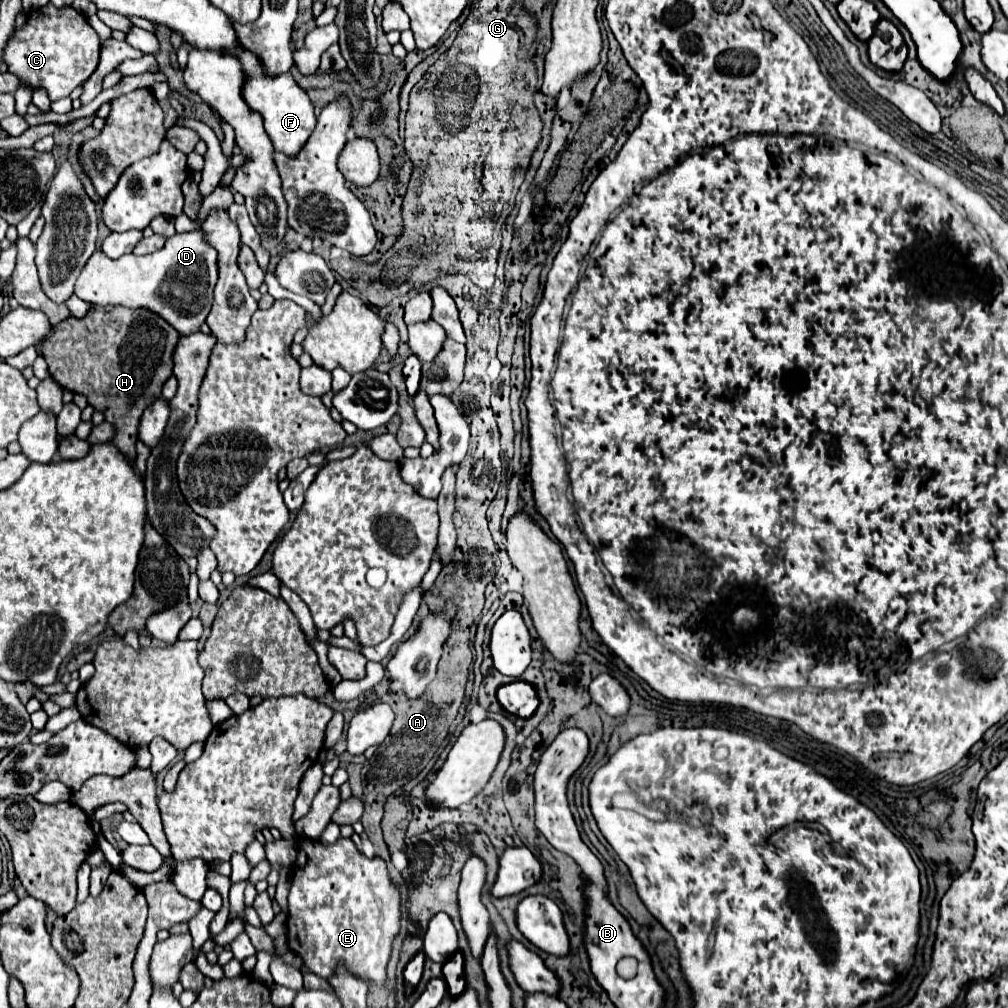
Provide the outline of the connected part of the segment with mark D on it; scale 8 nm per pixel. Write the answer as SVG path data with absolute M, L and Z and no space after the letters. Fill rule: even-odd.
M194 230L174 234L166 240L164 248L144 256L124 254L114 260L102 250L96 250L76 280L76 296L96 306L150 308L170 322L182 336L190 336L200 330L200 324L208 316L216 280L218 252L208 244L204 230ZM148 262L152 264L148 266Z

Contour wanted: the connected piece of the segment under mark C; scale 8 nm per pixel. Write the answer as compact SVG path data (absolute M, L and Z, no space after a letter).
M46 4L38 12L30 14L20 32L10 36L4 50L4 62L8 64L8 70L22 82L28 82L32 88L42 86L48 90L50 100L58 100L68 96L96 70L98 54L100 38L88 24L86 16L70 6L56 8L54 4Z

